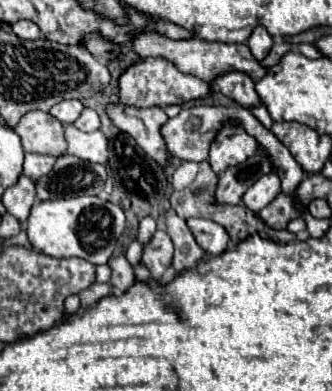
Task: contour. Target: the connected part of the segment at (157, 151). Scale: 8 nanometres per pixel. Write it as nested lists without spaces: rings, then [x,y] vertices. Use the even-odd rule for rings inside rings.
[[[110,102],[104,110],[114,126],[130,134],[148,156],[158,160],[158,164],[166,166],[168,152],[160,134],[160,126],[168,120],[168,116],[162,108],[136,108]]]

